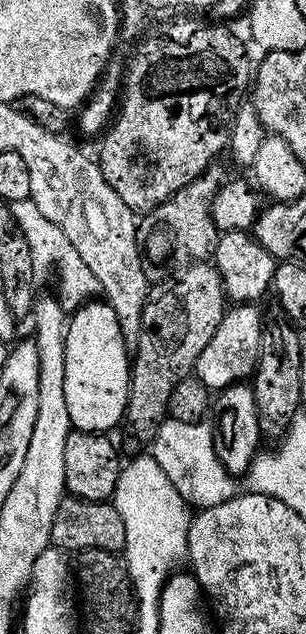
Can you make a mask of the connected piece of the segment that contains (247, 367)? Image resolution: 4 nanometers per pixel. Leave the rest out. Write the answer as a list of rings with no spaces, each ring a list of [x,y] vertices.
[[[257,303],[234,304],[223,316],[212,342],[204,346],[204,354],[196,362],[194,372],[198,380],[211,390],[229,388],[231,384],[246,382],[253,377],[254,368],[258,365],[258,356],[262,352],[262,334],[264,319]]]

